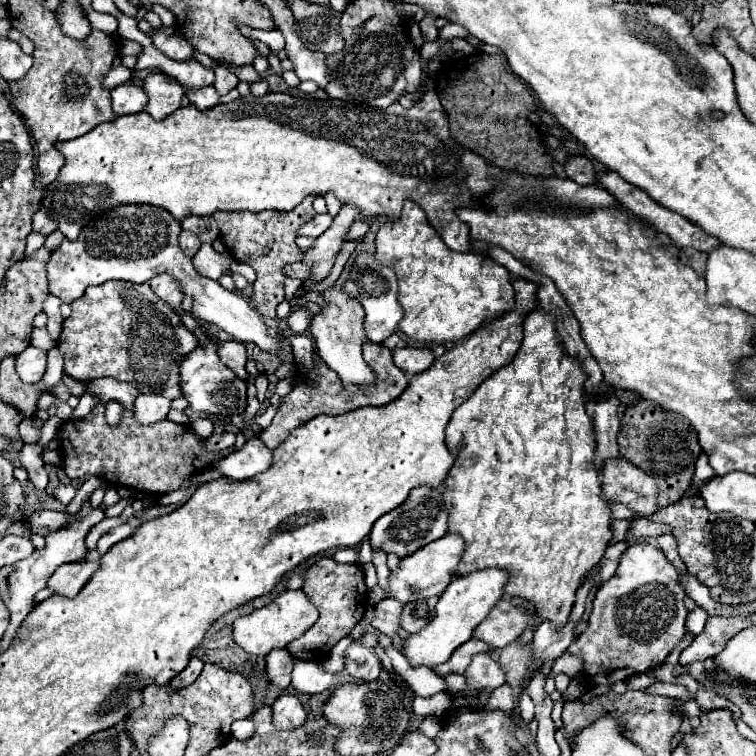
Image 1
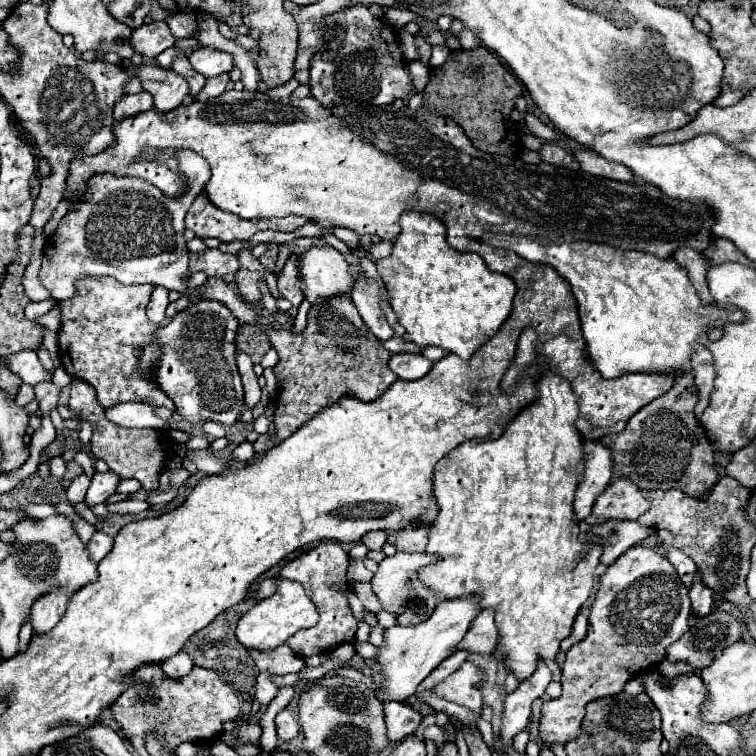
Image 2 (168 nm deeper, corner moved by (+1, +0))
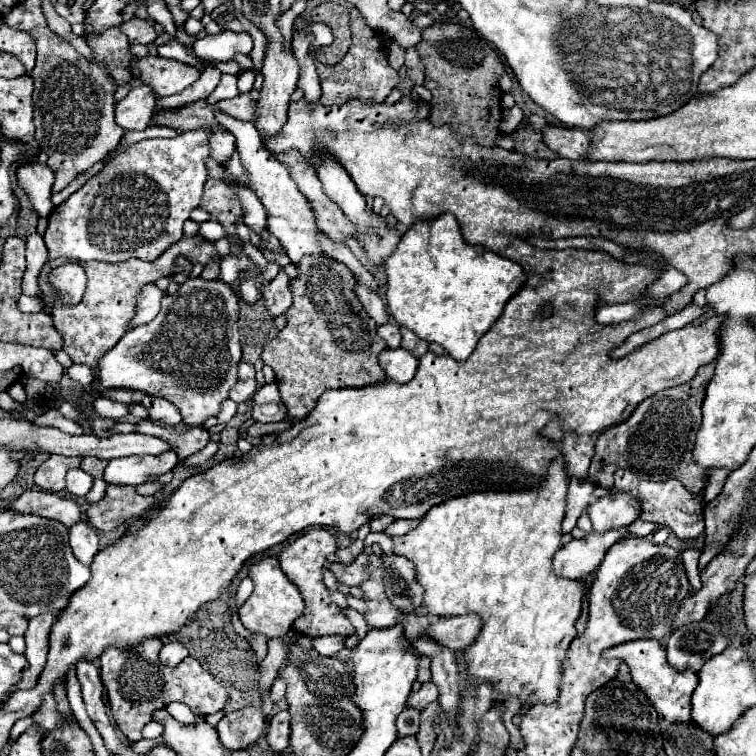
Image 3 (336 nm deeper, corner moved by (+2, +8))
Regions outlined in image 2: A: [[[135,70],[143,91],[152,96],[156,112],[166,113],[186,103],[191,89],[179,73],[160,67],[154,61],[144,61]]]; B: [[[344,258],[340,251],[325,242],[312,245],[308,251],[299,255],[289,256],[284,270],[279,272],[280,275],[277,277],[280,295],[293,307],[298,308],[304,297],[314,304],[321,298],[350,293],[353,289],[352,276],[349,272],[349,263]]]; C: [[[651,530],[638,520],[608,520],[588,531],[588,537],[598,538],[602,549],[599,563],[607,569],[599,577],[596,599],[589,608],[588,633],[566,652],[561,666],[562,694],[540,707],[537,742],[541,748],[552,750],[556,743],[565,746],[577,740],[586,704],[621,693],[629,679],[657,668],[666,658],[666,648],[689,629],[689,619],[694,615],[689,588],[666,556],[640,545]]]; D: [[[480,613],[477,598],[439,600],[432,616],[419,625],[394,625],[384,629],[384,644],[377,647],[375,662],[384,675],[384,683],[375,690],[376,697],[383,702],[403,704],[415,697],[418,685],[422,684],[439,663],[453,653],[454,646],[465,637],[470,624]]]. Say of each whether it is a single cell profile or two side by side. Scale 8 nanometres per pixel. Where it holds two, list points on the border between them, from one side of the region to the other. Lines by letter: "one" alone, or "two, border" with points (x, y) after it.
A: one
B: two, border (298, 255), (296, 257), (297, 273), (303, 285), (302, 292), (305, 296)
C: two, border (639, 544), (636, 543), (630, 546), (607, 567)
D: one

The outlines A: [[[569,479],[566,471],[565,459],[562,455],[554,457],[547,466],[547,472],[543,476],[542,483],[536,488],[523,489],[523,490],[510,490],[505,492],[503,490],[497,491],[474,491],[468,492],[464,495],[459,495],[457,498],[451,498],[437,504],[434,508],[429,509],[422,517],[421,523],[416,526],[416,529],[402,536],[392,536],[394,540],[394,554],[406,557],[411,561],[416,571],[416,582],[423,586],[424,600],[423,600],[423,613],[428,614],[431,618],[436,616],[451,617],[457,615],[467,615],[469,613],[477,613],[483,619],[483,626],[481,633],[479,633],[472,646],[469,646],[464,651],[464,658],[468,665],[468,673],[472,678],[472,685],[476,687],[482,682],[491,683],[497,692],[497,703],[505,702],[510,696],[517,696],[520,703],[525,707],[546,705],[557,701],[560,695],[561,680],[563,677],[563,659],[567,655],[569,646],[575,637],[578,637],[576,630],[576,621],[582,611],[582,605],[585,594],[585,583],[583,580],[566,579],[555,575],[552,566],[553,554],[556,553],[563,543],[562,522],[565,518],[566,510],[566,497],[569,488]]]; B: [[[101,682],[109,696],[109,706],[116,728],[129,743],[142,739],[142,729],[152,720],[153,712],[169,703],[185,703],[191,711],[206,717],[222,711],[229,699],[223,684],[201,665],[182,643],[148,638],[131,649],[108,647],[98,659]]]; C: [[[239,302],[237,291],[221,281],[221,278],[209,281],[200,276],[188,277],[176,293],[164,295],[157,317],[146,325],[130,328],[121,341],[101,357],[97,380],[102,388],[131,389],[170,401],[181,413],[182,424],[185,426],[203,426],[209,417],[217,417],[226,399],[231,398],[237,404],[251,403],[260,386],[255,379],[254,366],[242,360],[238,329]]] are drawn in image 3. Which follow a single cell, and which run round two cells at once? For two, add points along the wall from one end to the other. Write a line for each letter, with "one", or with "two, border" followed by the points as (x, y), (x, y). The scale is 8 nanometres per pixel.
A: one
B: two, border (164, 641), (158, 652), (158, 658), (165, 665), (174, 666), (186, 656), (190, 656)
C: two, border (242, 360), (237, 367), (237, 379), (230, 389), (230, 397)

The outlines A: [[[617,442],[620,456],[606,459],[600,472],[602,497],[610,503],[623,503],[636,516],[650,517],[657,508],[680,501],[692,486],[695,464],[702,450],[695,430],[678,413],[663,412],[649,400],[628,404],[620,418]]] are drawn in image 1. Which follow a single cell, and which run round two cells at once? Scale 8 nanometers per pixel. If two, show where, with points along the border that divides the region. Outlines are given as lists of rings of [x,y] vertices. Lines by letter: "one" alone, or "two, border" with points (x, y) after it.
A: two, border (620, 456), (622, 455), (642, 468), (657, 481), (658, 493), (656, 503), (658, 507)

